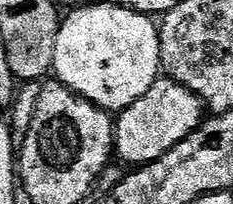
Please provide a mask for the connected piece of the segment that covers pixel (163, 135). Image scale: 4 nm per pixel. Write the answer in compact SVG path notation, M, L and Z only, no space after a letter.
M159 77L153 82L153 88L143 97L139 97L139 101L135 101L135 105L131 105L126 111L120 112L115 119L115 155L119 160L125 163L133 163L129 165L144 165L155 161L159 157L163 157L163 153L167 153L171 149L175 149L175 145L179 145L179 141L183 141L183 137L187 137L191 133L195 133L195 129L200 127L206 118L207 111L203 106L201 98L195 93L191 93L183 85L179 85L173 79L168 77Z

